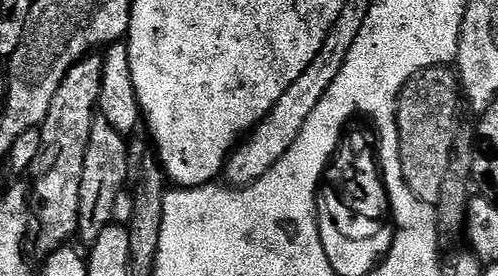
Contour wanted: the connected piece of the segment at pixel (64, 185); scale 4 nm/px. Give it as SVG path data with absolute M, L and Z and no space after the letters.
M91 52L81 58L71 68L68 76L64 76L64 84L56 88L56 96L52 96L52 108L48 108L48 116L40 127L43 134L43 150L40 152L36 165L33 167L34 186L32 185L32 198L36 203L36 238L38 246L45 252L53 252L69 243L70 237L78 234L78 221L80 220L80 180L84 176L84 156L88 152L88 140L92 136L92 124L96 117L94 109L98 101L103 101L101 82L104 80L103 55Z

